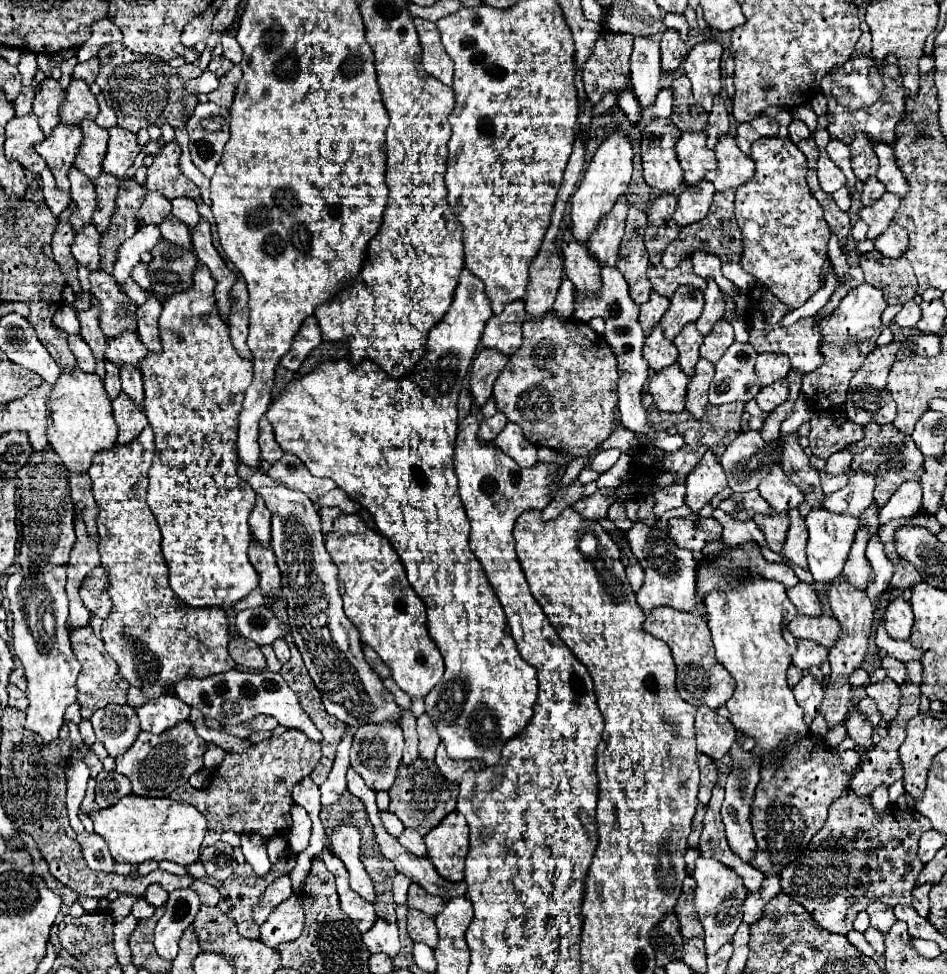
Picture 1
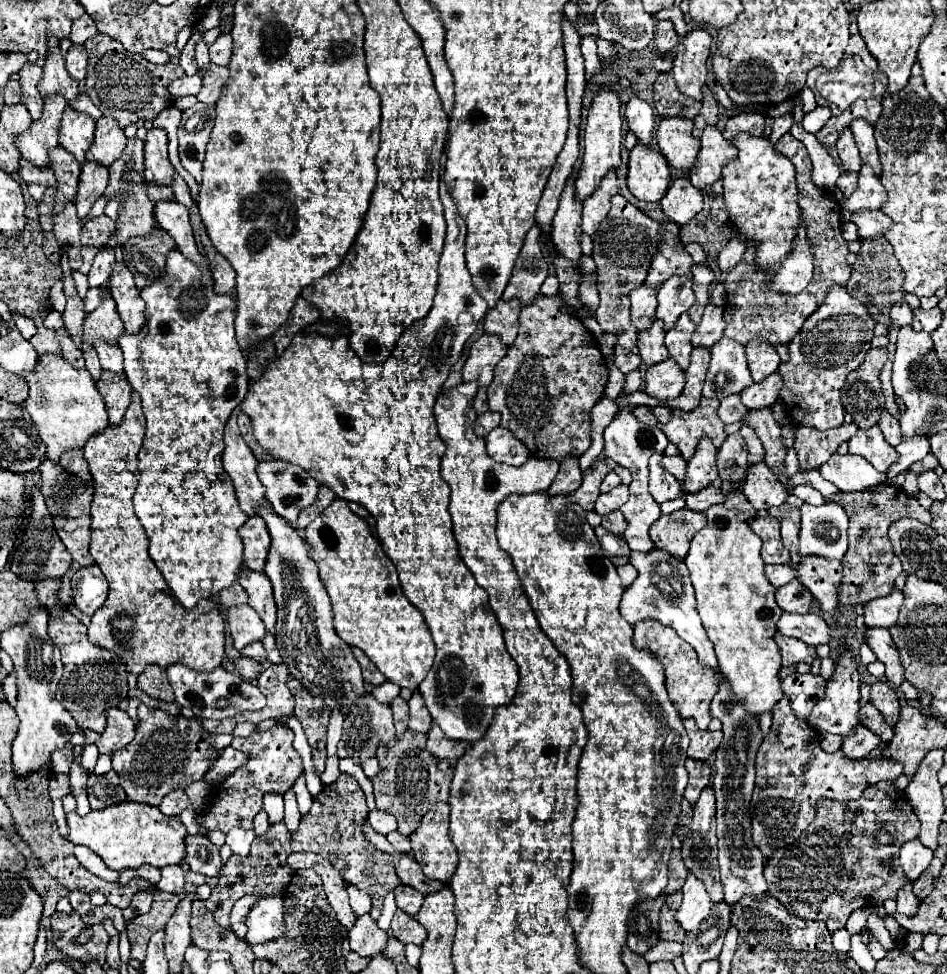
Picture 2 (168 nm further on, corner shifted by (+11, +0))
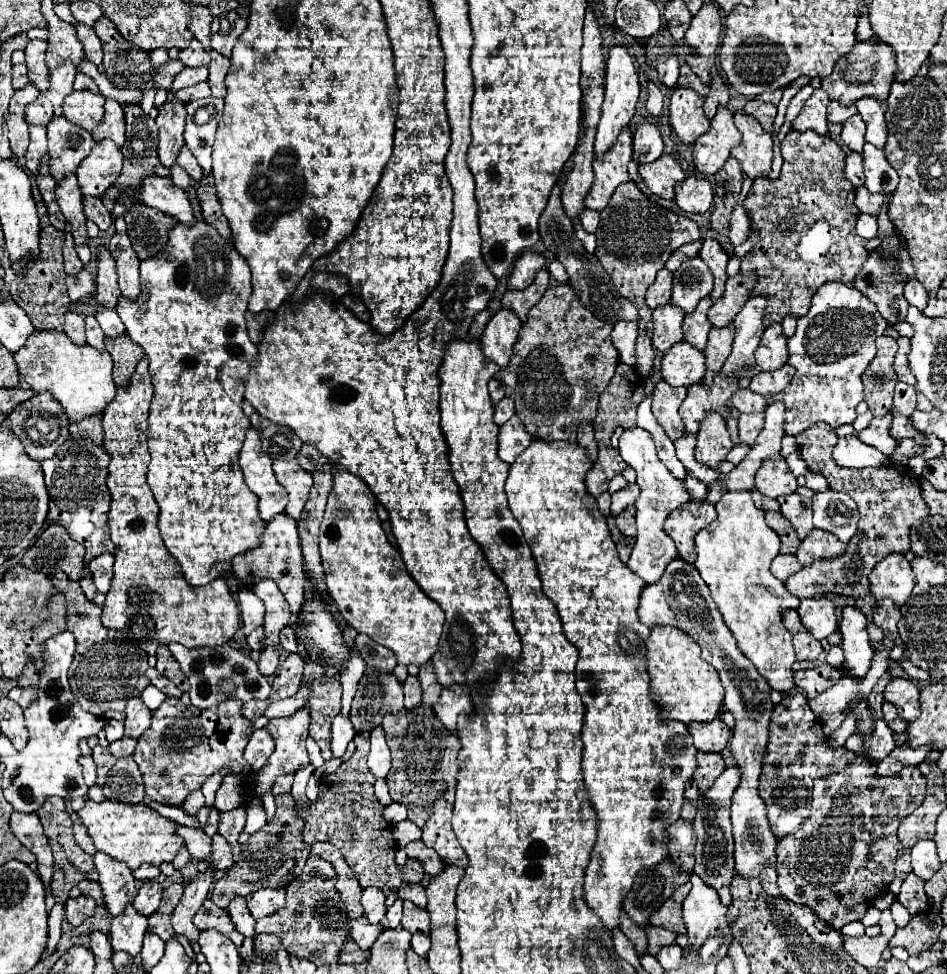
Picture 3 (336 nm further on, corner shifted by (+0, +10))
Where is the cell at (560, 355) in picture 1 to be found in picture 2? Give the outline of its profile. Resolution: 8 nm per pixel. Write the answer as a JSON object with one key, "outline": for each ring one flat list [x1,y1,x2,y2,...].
{"outline":[[536,297,520,313,520,329,516,341,508,347,506,357,494,369,494,381,488,387,488,407,502,415,500,425,520,439,532,457,564,461,568,455,582,455,590,447,592,407,602,399,608,381,606,361,592,333,576,315,560,313,560,297]]}

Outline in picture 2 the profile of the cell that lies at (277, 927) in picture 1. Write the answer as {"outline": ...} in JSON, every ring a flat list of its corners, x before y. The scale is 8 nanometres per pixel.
{"outline":[[280,895,260,899,246,917,250,945,268,943,284,935,284,899]]}

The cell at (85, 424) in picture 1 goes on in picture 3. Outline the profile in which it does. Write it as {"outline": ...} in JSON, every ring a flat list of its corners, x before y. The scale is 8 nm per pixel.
{"outline":[[39,331,27,339,27,345,15,355,15,363,23,379,37,393,53,393,53,397,65,407,69,421,81,421,95,413,101,413,107,403,113,401,117,387,113,383,113,361,107,351,99,351,91,345,75,345,65,331]]}

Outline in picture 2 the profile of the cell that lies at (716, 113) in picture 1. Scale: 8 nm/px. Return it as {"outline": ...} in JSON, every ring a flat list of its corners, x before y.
{"outline":[[704,87,704,101,702,101,702,111,700,115,694,119,694,131,692,135,696,139,702,137,702,131,706,125,716,125,718,121,718,103,716,103,716,97,712,95,712,91,708,87]]}

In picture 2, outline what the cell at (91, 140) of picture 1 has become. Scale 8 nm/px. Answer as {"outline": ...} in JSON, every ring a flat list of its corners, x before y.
{"outline":[[72,107,64,109,60,125,60,145,64,145,64,149,72,153,80,165,86,163,86,153,92,147,94,127,96,125,88,115]]}

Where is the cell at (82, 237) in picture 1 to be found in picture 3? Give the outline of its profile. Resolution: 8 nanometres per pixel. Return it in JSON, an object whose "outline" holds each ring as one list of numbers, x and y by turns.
{"outline":[[71,173,71,177,65,177,63,181,57,183,55,197,57,197,57,203,59,203,65,219,71,225,75,245,87,241,81,193,79,193,79,185,77,185,77,177,73,173]]}

